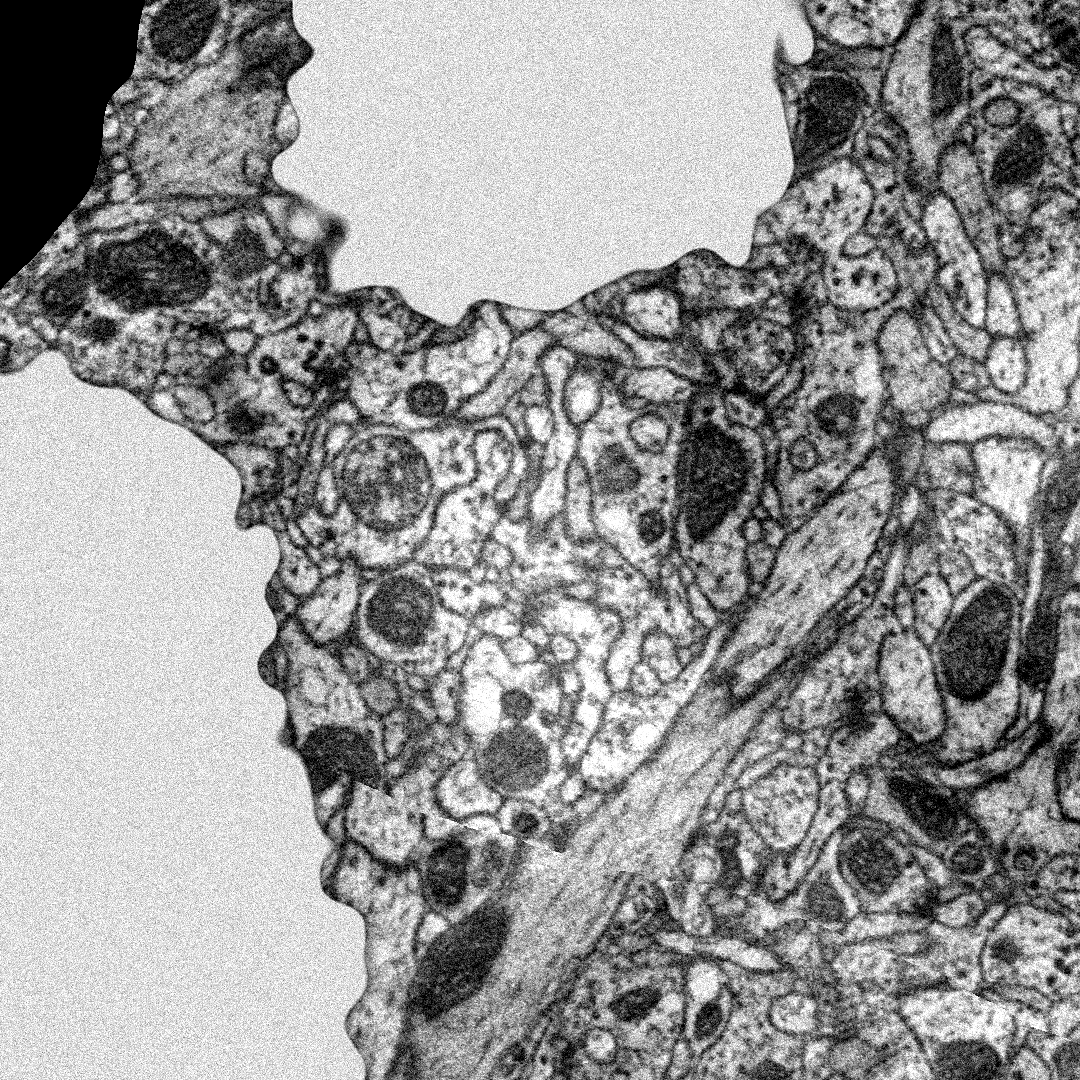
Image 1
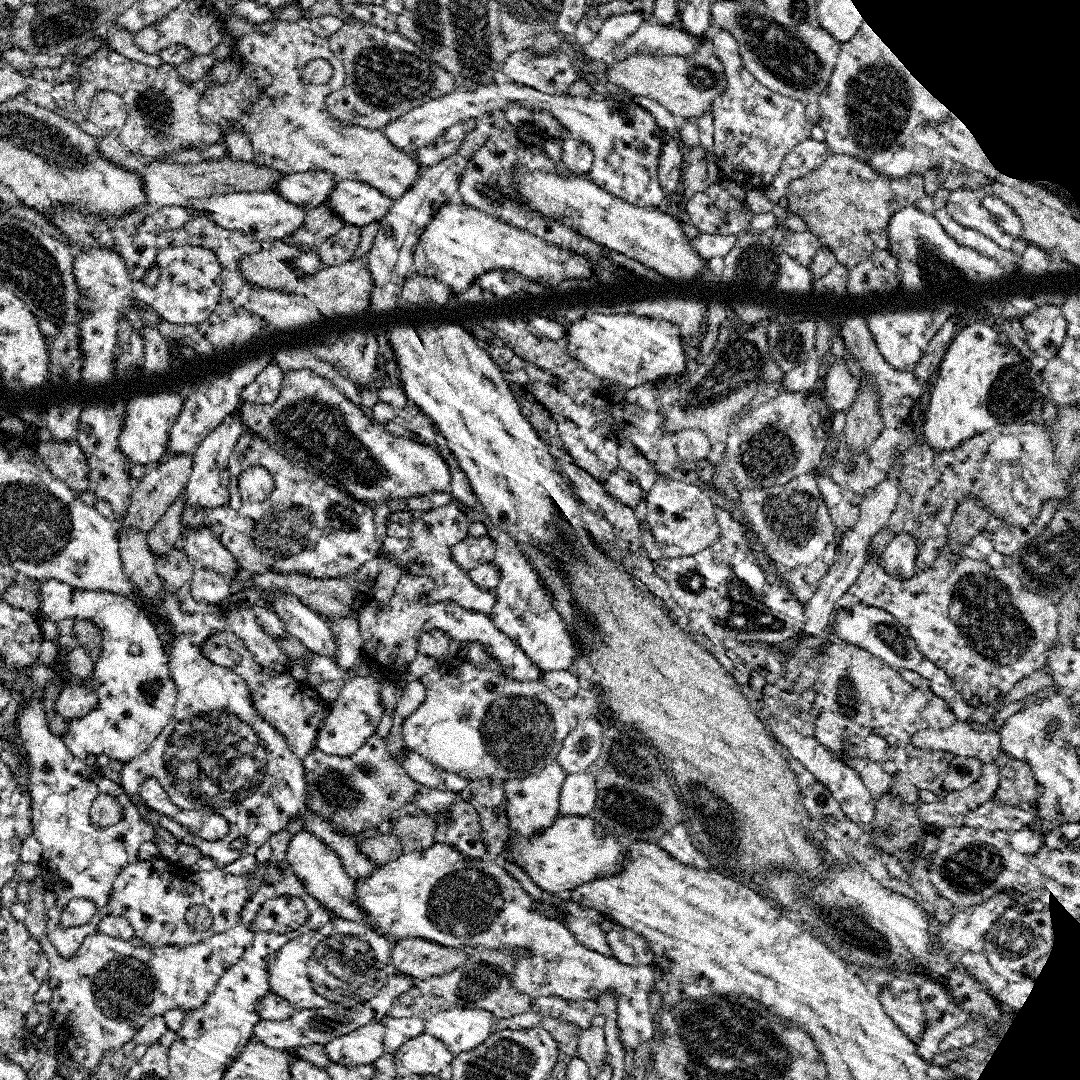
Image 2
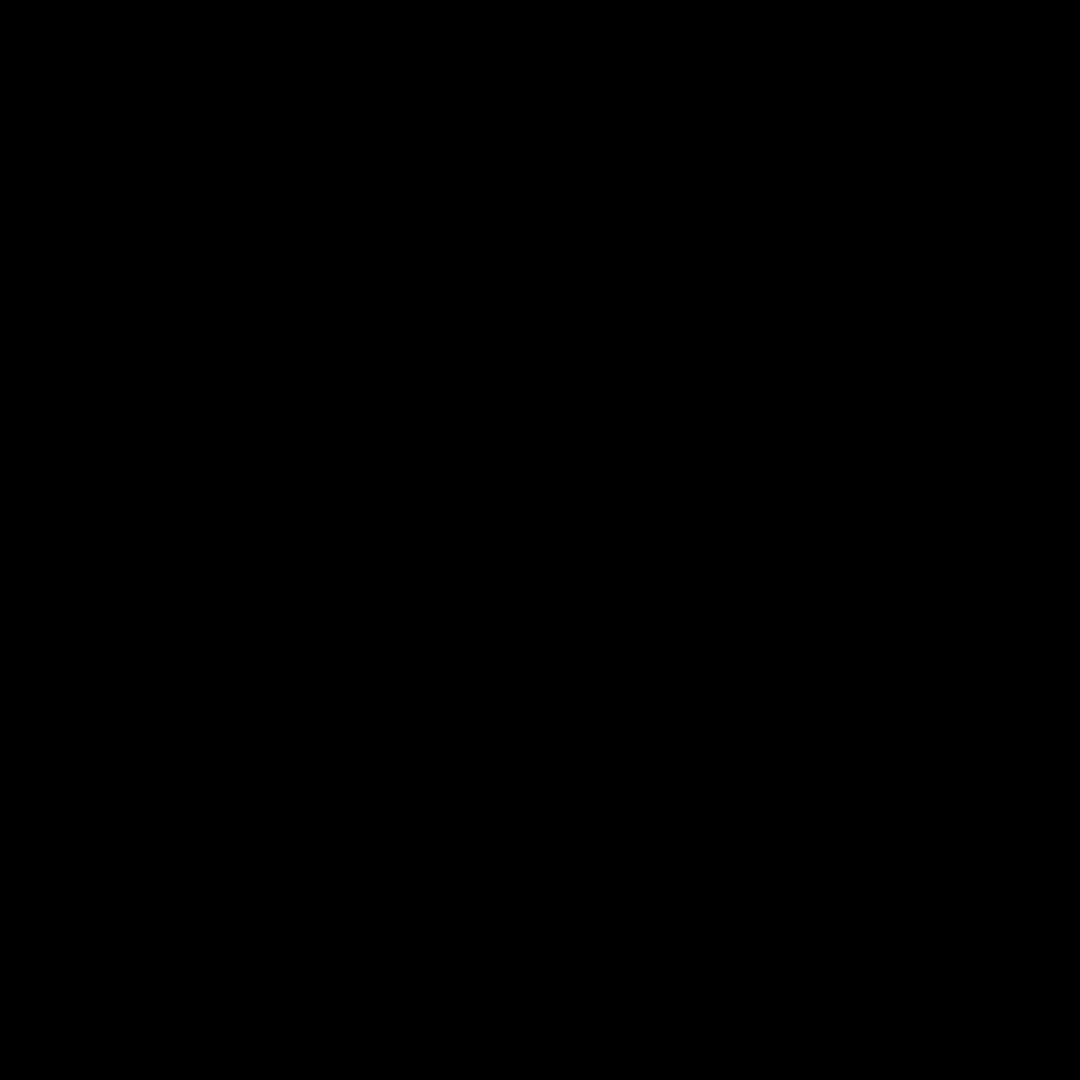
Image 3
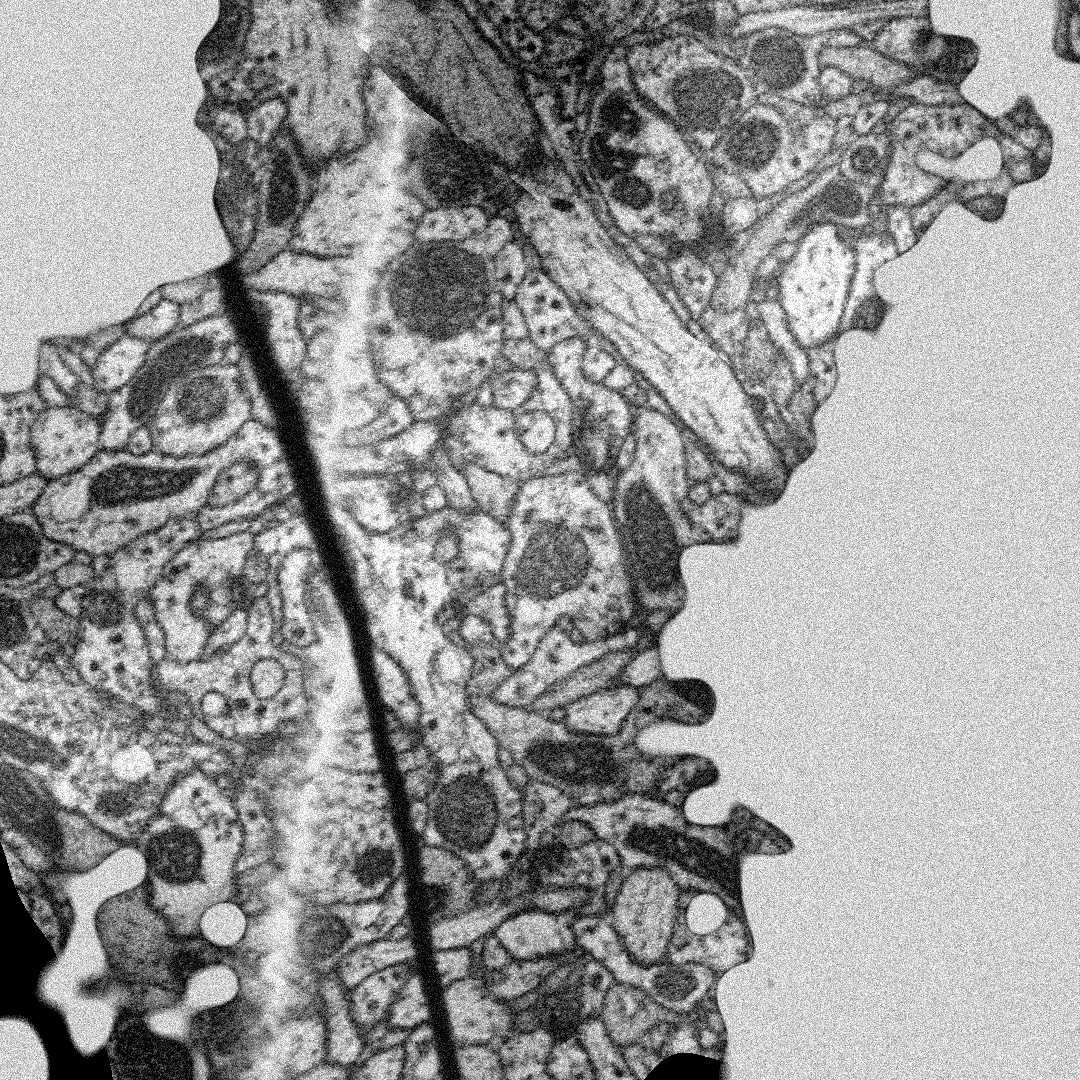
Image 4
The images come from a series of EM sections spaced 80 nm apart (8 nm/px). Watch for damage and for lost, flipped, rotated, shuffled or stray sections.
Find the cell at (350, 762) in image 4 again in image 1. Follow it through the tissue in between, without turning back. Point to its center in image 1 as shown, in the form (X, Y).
(247, 392)

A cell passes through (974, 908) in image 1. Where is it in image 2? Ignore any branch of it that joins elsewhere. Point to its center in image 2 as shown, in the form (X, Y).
(841, 385)

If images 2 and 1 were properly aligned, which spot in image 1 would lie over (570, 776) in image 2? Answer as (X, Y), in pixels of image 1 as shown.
(492, 822)

